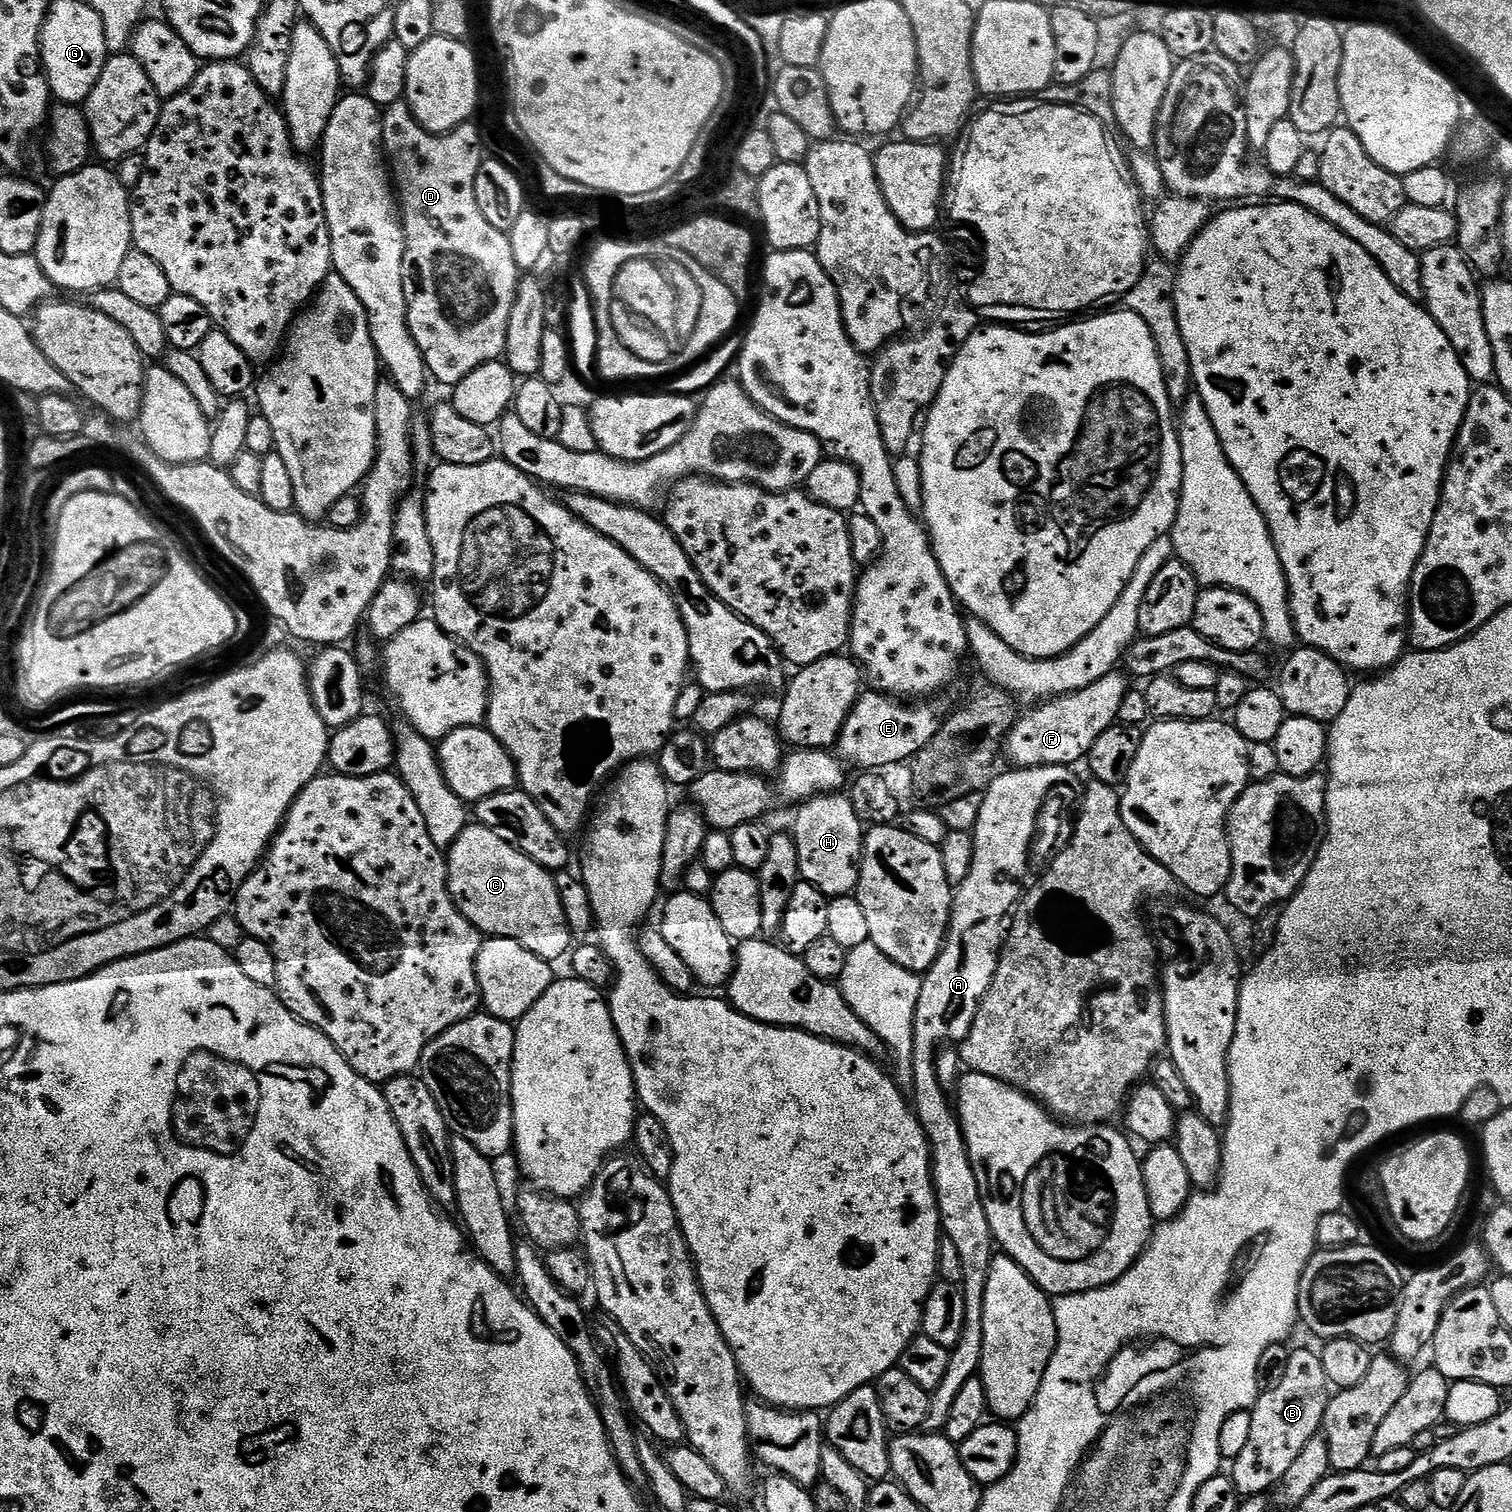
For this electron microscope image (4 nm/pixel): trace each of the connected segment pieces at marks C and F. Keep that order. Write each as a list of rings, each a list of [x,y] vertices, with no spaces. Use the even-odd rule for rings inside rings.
[[[469,822],[447,848],[446,859],[452,900],[481,934],[510,938],[549,962],[569,955],[574,935],[565,923],[553,873],[514,850],[510,842],[502,842],[494,830],[475,822]]]
[[[1117,670],[1106,674],[1106,678],[1098,678],[1090,686],[1065,696],[1056,696],[1053,700],[1045,700],[1029,707],[1028,712],[1017,719],[1014,727],[1008,732],[1006,756],[1017,768],[1037,768],[1038,766],[1058,766],[1076,763],[1087,757],[1090,746],[1098,742],[1101,734],[1106,734],[1112,724],[1120,719],[1122,698],[1130,691],[1129,677]]]

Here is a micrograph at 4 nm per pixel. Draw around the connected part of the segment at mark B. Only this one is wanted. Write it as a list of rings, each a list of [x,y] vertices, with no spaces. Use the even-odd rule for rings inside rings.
[[[1300,1348],[1290,1353],[1280,1381],[1269,1392],[1268,1389],[1261,1391],[1256,1399],[1256,1404],[1250,1410],[1250,1438],[1242,1454],[1231,1461],[1230,1475],[1241,1497],[1262,1496],[1279,1485],[1286,1470],[1290,1470],[1298,1454],[1302,1454],[1306,1442],[1310,1442],[1310,1438],[1323,1429],[1329,1399],[1330,1385],[1320,1361],[1320,1352]]]

